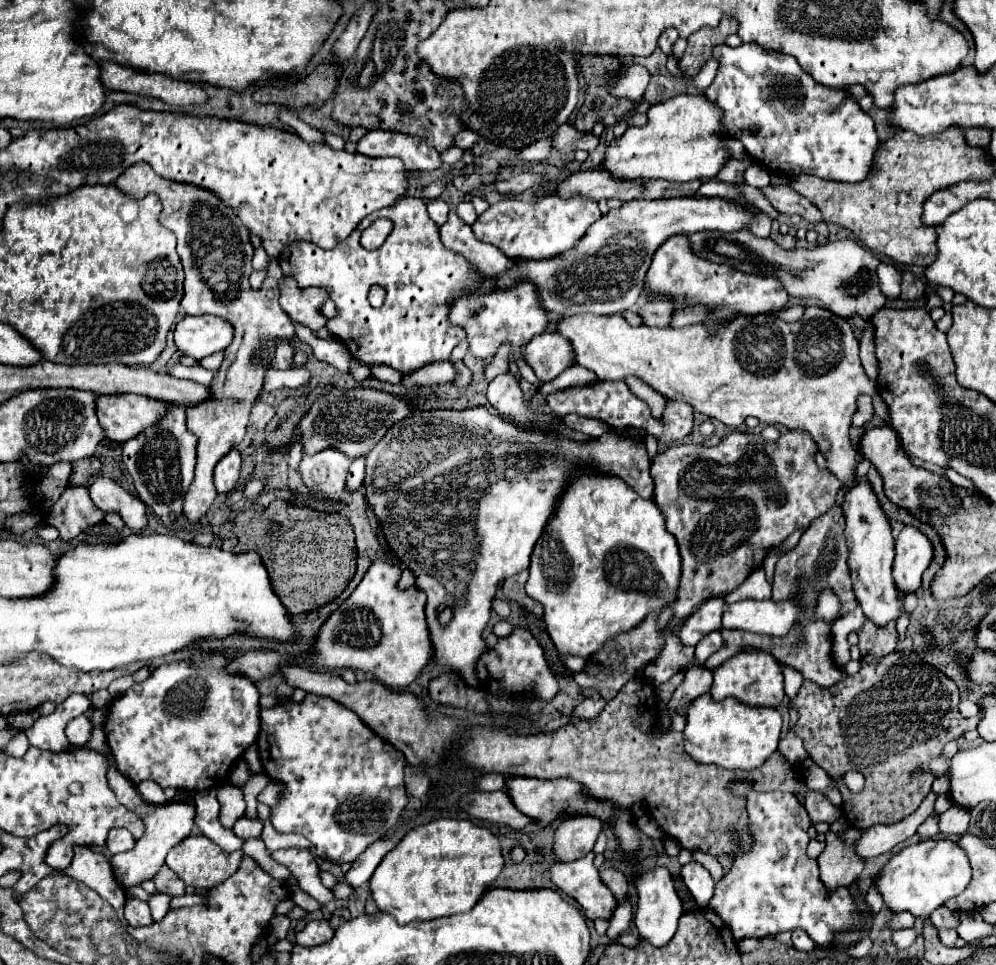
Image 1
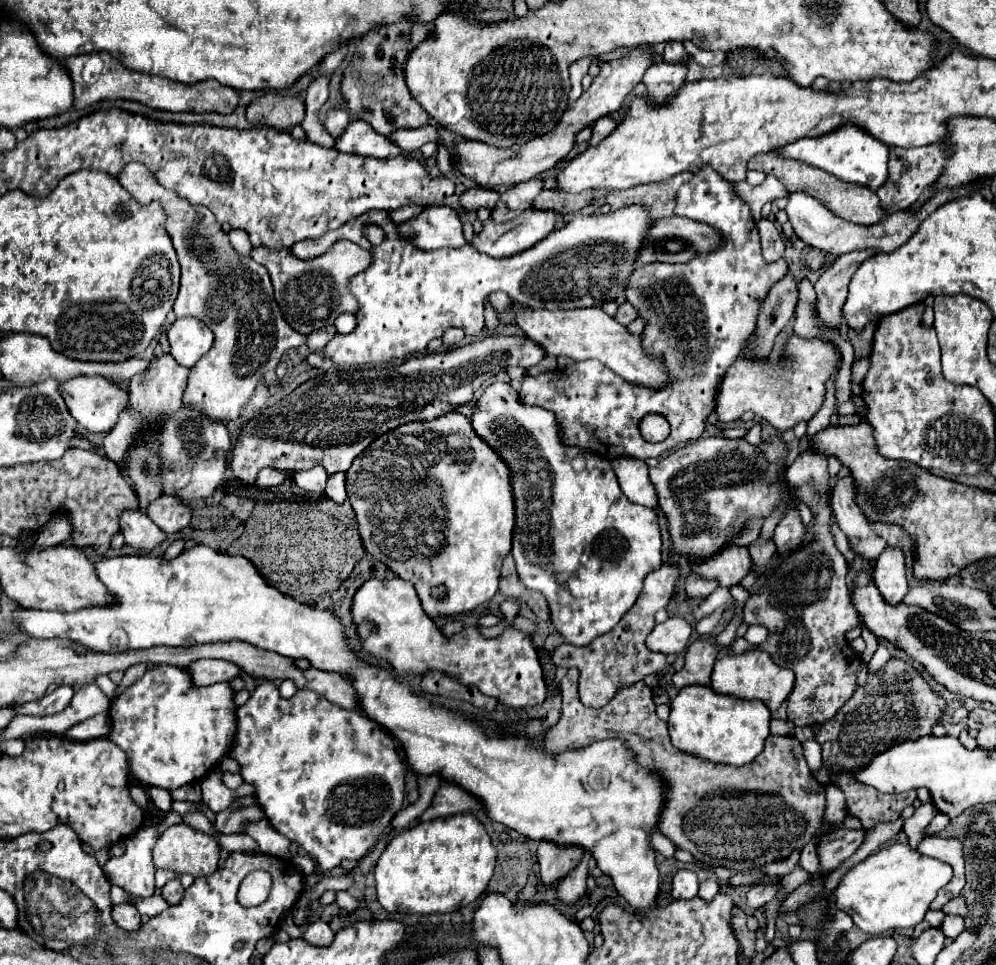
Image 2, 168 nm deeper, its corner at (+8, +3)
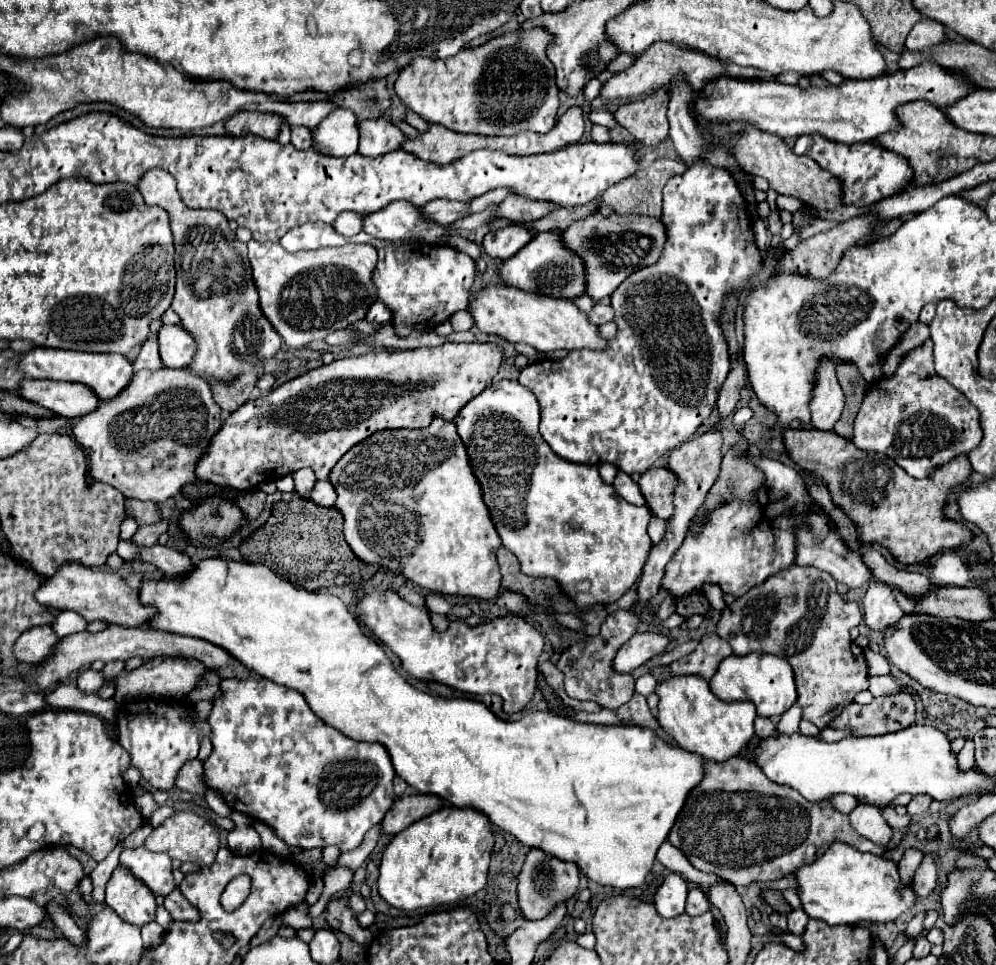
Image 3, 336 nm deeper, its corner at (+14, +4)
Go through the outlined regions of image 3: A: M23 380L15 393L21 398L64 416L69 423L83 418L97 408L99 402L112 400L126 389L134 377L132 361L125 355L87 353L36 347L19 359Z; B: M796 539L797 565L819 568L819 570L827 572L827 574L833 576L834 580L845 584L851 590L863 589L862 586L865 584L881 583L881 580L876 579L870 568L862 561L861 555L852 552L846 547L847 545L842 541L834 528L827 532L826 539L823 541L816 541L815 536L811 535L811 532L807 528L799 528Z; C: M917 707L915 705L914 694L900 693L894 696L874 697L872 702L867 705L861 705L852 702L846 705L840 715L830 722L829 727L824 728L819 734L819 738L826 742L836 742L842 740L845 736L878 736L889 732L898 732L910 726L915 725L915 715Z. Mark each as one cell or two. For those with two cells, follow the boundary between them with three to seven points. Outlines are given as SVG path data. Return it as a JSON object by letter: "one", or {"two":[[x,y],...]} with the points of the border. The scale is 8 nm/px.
{"A":{"two":[[23,379],[46,378],[76,381],[86,386],[100,401]]},"B":"one","C":{"two":[[828,727],[845,727],[853,734]]}}

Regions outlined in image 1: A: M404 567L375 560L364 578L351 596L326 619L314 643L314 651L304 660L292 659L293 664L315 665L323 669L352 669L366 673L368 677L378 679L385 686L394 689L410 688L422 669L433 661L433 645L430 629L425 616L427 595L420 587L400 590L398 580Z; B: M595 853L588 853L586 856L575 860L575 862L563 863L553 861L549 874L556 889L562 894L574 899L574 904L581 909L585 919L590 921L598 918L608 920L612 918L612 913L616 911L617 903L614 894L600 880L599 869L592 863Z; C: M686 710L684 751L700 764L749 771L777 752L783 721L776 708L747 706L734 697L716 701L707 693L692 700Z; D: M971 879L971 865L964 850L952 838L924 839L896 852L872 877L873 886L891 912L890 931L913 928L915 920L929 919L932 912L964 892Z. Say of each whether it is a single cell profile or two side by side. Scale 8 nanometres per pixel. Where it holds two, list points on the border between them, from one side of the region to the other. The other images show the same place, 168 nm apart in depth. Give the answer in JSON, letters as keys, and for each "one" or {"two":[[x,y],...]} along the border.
{"A":"one","B":"one","C":"one","D":{"two":[[891,913],[907,911],[916,919]]}}

